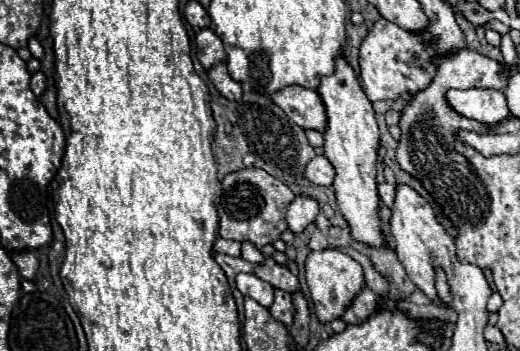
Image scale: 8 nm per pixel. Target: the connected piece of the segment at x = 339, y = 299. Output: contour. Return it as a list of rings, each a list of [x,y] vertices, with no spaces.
[[[323,249],[323,251],[311,251],[305,261],[305,279],[309,285],[311,301],[315,315],[319,323],[331,323],[333,319],[339,319],[345,309],[351,305],[353,297],[363,289],[363,269],[357,261],[353,261],[349,255],[341,253],[339,249]]]

